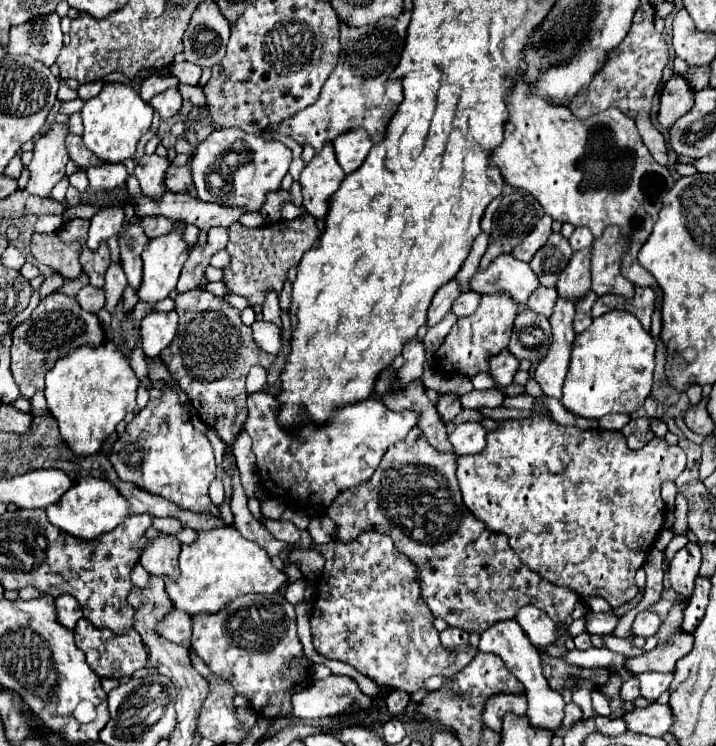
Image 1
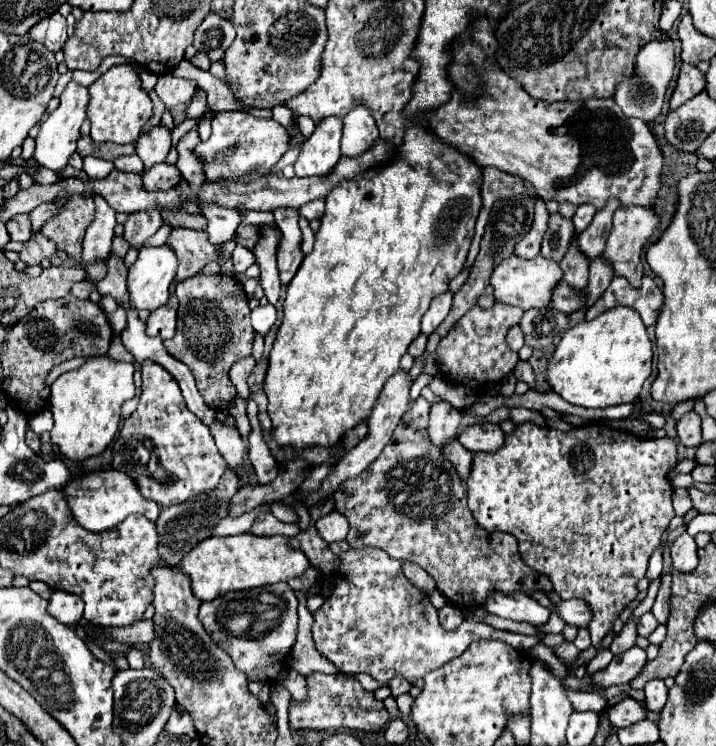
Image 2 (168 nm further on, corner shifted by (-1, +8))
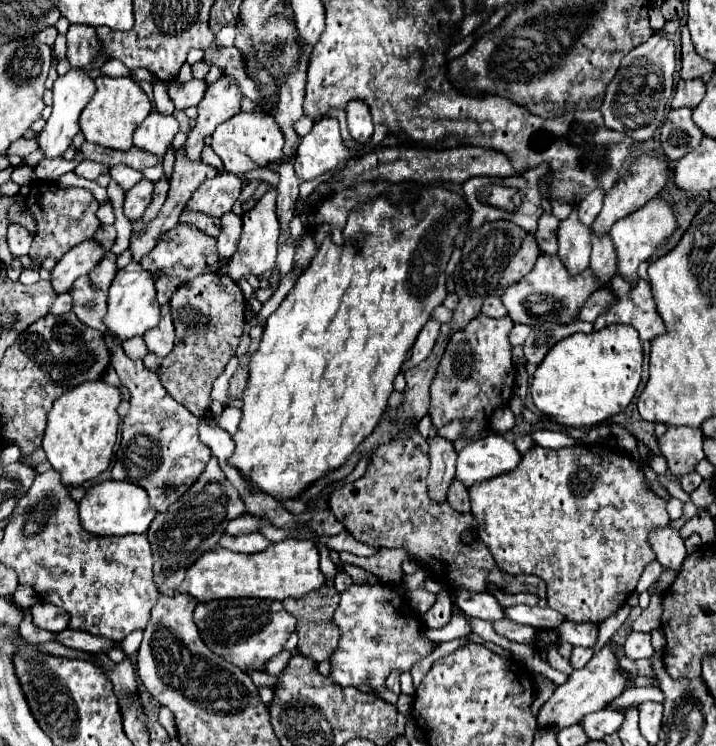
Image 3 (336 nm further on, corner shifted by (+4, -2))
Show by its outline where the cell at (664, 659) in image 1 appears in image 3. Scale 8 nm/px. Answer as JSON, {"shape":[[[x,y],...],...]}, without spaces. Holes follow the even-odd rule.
{"shape":[[[605,644],[583,670],[575,670],[565,684],[561,684],[555,694],[543,704],[543,708],[537,714],[537,726],[547,726],[547,722],[555,722],[555,730],[563,730],[571,724],[577,724],[585,714],[597,712],[607,702],[613,702],[623,690],[625,690],[625,676],[621,676],[615,670],[615,654],[609,644]]]}

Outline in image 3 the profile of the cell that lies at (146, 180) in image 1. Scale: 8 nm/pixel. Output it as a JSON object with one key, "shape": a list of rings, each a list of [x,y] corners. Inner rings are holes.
{"shape":[[[153,110],[145,122],[135,130],[133,144],[141,150],[153,152],[157,156],[165,156],[167,146],[171,144],[173,136],[179,132],[179,122],[175,120],[173,114],[165,116]]]}

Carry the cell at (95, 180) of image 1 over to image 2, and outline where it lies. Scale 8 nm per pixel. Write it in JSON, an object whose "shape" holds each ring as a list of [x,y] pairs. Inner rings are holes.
{"shape":[[[136,154],[116,158],[116,160],[114,160],[114,168],[120,170],[120,172],[136,172],[136,174],[142,174],[142,172],[144,172],[142,160],[140,160]]]}

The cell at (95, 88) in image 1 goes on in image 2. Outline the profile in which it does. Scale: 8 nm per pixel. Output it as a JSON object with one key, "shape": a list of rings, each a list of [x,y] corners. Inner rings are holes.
{"shape":[[[70,82],[68,88],[60,96],[60,106],[48,116],[48,120],[42,122],[42,128],[36,136],[36,150],[34,150],[34,160],[50,170],[62,170],[68,164],[70,154],[76,152],[76,140],[80,138],[80,126],[86,118],[86,104],[88,104],[88,88]]]}

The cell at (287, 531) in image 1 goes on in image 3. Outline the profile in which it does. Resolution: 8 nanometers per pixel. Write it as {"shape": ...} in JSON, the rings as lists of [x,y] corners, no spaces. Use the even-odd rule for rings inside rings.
{"shape":[[[253,532],[253,534],[247,534],[247,536],[229,536],[229,534],[223,534],[223,538],[219,540],[219,546],[225,548],[225,550],[231,550],[231,552],[261,552],[269,546],[269,540],[263,538],[259,532]]]}

